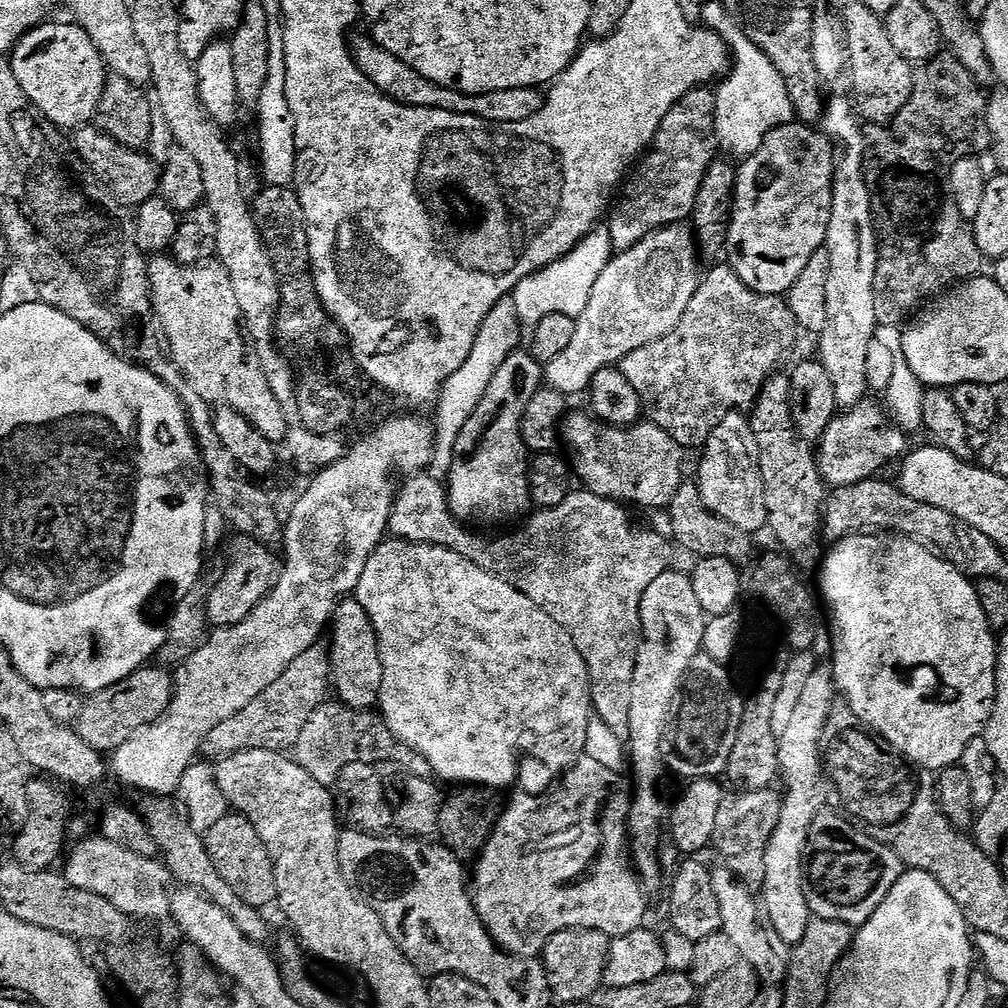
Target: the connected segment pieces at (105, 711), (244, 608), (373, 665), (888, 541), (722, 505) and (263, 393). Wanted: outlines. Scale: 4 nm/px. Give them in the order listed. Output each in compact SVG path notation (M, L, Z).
M152 667L139 668L134 674L122 678L122 682L101 692L93 692L85 699L82 714L74 725L74 731L81 736L82 741L98 752L111 754L134 738L134 734L158 722L158 718L166 714L172 701L174 676L167 667Z
M236 538L232 544L232 561L221 574L220 581L212 584L212 593L208 596L209 621L216 628L232 628L241 624L276 588L281 567L277 553L253 540Z
M354 598L340 601L334 619L330 624L330 651L332 653L331 687L337 692L339 703L348 708L372 710L377 707L382 686L382 662L380 647L374 626Z
M895 534L846 536L842 540L835 541L831 547L829 552L827 549L822 560L822 567L819 569L821 572L818 592L823 603L825 600L829 610L832 611L832 661L830 661L830 667L837 693L842 700L844 696L845 702L848 703L845 704L847 711L851 712L863 727L875 732L888 745L889 749L895 750L907 763L917 769L925 768L928 772L939 774L945 768L957 767L963 761L966 746L970 746L970 742L974 742L974 738L984 735L992 717L992 708L998 699L996 690L998 640L991 626L986 622L986 614L982 614L982 602L976 593L976 584L964 573L958 571L953 564L904 536Z
M741 411L731 412L710 434L702 455L698 487L704 505L718 518L730 522L730 526L738 526L738 530L756 534L760 527L763 529L768 523L768 515L758 462L758 442L754 438L751 419Z
M156 254L148 260L148 284L152 287L152 305L166 345L166 351L180 367L180 372L194 386L194 390L206 403L221 408L233 408L242 414L271 444L283 445L288 436L288 416L285 405L278 402L270 382L262 370L262 362L256 353L244 326L244 315L230 286L228 272L218 262L203 264L180 264L168 254Z

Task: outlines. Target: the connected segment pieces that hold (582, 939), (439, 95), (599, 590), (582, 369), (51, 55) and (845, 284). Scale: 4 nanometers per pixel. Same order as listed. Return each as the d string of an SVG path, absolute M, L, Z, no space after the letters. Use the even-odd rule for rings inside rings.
M575 928L574 930L562 930L554 934L546 942L542 953L542 963L548 975L548 985L552 987L553 997L564 1004L580 1004L583 1000L591 1001L596 993L605 987L604 971L608 961L608 951L612 945L612 940L598 930L586 930L585 928Z
M353 35L350 40L352 49L352 57L356 60L358 70L362 70L362 74L366 74L366 78L370 78L370 82L374 82L376 89L388 96L392 100L398 101L399 104L409 104L415 108L433 108L434 110L450 110L454 114L462 114L463 116L476 116L480 120L486 120L490 124L509 124L510 122L526 122L528 118L534 118L544 105L544 96L535 88L515 88L514 90L494 90L488 96L471 96L470 94L462 94L458 90L450 90L438 86L434 82L430 82L430 78L422 78L422 74L418 74L418 70L414 70L410 66L406 66L406 62L402 62L398 58L394 58L394 54L390 54L382 46L378 46L371 35L364 36Z
M417 474L407 477L403 484L404 489L401 492L399 489L394 496L388 532L398 540L433 544L454 550L454 554L462 554L466 562L474 562L474 566L493 572L495 576L514 586L514 590L526 594L526 598L530 598L534 606L550 614L550 618L554 618L554 622L558 622L558 626L562 626L570 634L574 646L578 646L578 654L582 654L584 661L589 664L588 679L592 682L595 715L606 722L606 726L610 726L614 734L621 738L627 737L634 666L640 645L642 594L646 594L646 586L650 586L650 582L654 582L658 574L669 571L671 564L668 563L672 560L673 548L669 537L635 528L628 517L629 509L615 500L607 500L587 490L572 490L558 506L533 511L519 525L521 528L517 532L508 532L497 540L487 540L476 533L479 531L469 530L457 520L448 504L448 493L441 481L426 474Z
M684 224L659 228L654 234L642 238L638 246L615 253L606 270L598 274L598 282L594 282L594 291L590 294L590 302L586 302L586 310L582 310L582 314L576 317L574 339L570 341L570 346L566 346L566 351L558 354L554 362L546 365L547 387L565 398L576 396L579 392L587 393L598 370L619 365L626 354L634 354L634 350L650 346L650 342L666 338L666 334L670 334L670 330L674 330L674 326L682 322L682 314L686 314L686 306L690 306L698 290L702 279L702 267L700 268L699 263L701 261L698 259L695 235L691 227Z
M45 22L17 42L10 53L14 78L30 98L41 116L61 130L79 130L91 125L102 98L106 65L98 46L90 42L90 34L75 22L52 24Z
M848 100L827 101L822 131L832 141L832 205L830 206L830 226L826 251L830 258L830 282L826 282L826 314L828 329L819 333L820 353L818 359L830 374L830 383L834 385L834 398L837 409L847 410L865 399L869 391L866 382L866 354L870 351L870 342L877 339L878 325L874 314L874 278L876 263L880 257L878 251L878 229L872 214L872 189L869 177L864 177L864 132L860 129L861 117L855 103Z

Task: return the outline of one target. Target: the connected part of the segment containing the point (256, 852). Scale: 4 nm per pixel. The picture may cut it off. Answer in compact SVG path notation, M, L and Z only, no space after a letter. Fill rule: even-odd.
M235 814L223 816L202 837L215 869L234 893L238 894L238 898L259 910L266 909L267 904L276 904L276 879L272 859L268 856L262 838L258 838L246 817Z

